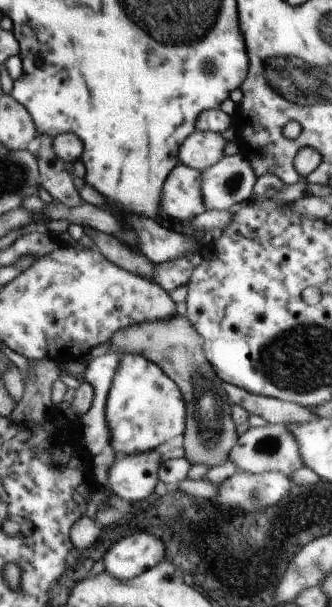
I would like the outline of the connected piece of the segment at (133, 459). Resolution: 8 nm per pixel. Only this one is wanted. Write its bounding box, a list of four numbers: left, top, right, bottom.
[106,450,159,503]

